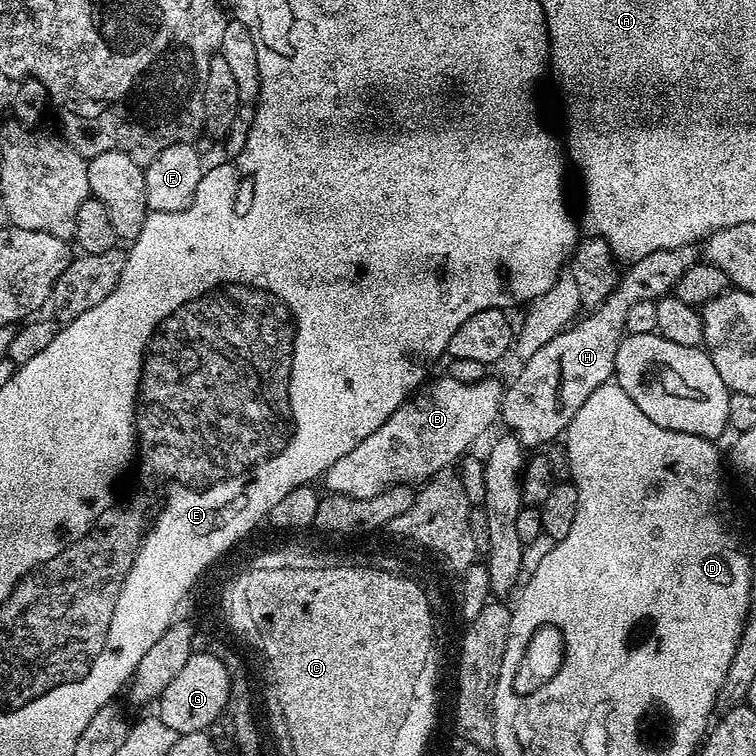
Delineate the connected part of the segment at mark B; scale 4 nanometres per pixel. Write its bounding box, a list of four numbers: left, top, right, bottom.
[322,374,502,500]

